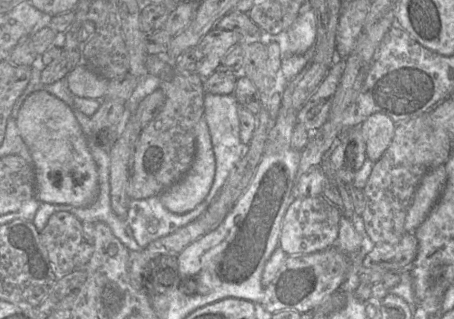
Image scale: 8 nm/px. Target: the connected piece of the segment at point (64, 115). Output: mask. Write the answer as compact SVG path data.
M39 90L23 102L16 123L31 154L36 176L35 198L50 204L91 205L98 195L98 169L73 109L53 94Z

